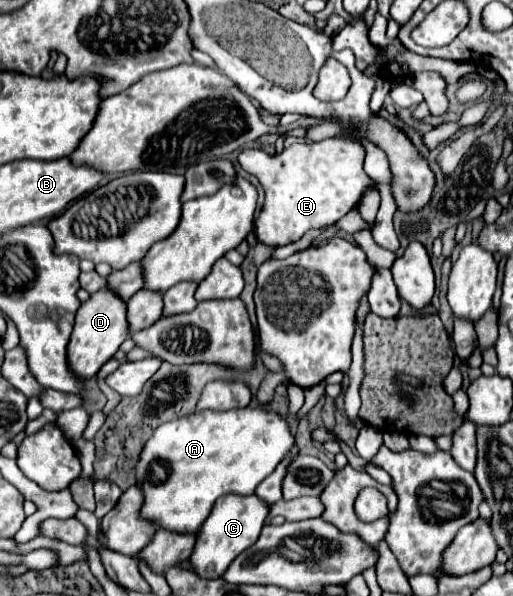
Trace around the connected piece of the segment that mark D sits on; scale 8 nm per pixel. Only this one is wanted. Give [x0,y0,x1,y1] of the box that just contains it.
[67,289,129,381]

